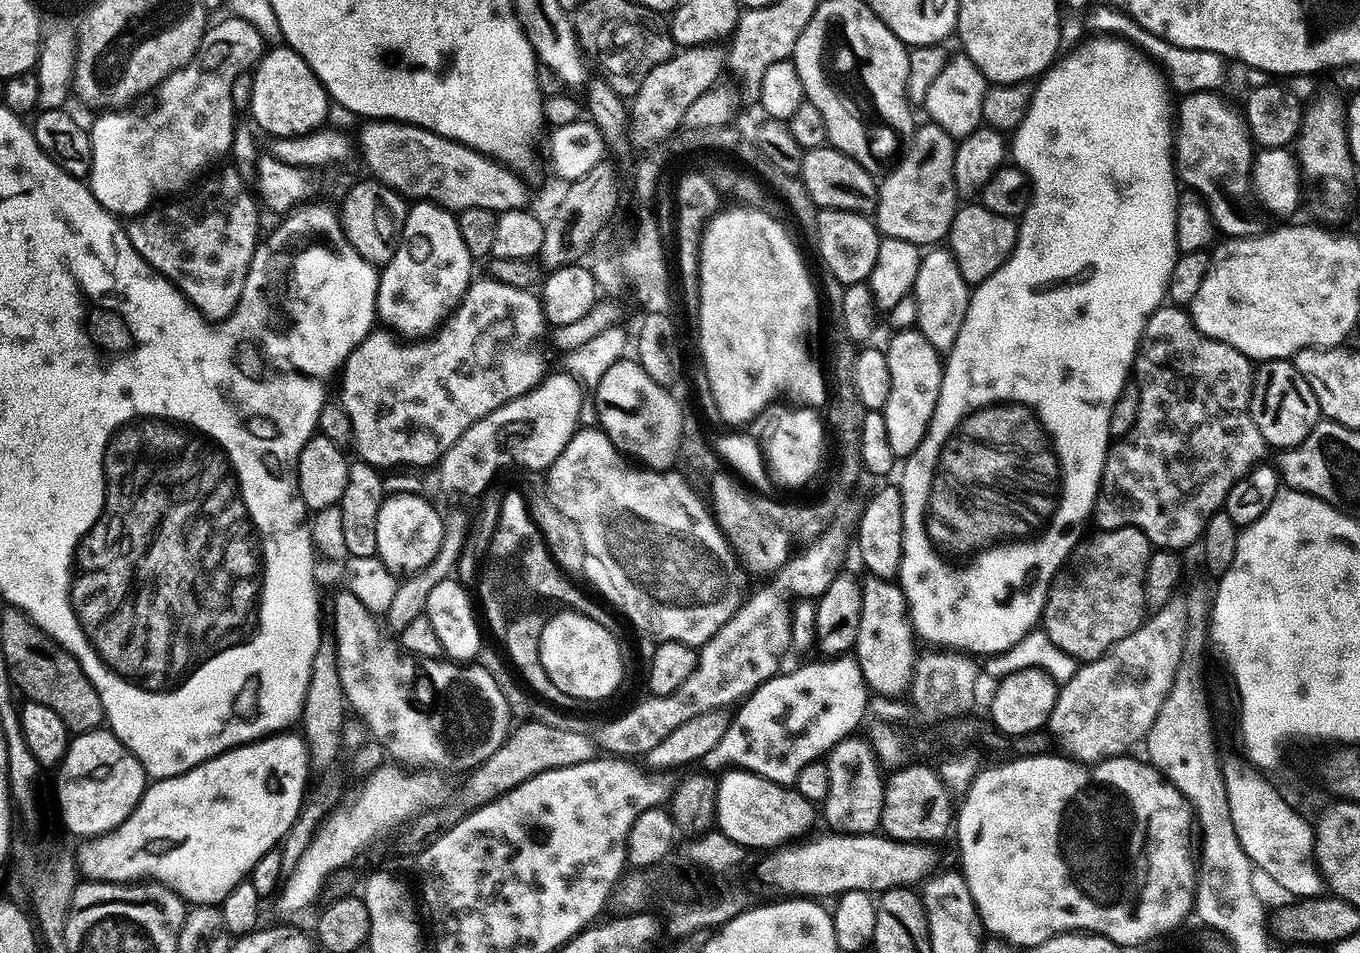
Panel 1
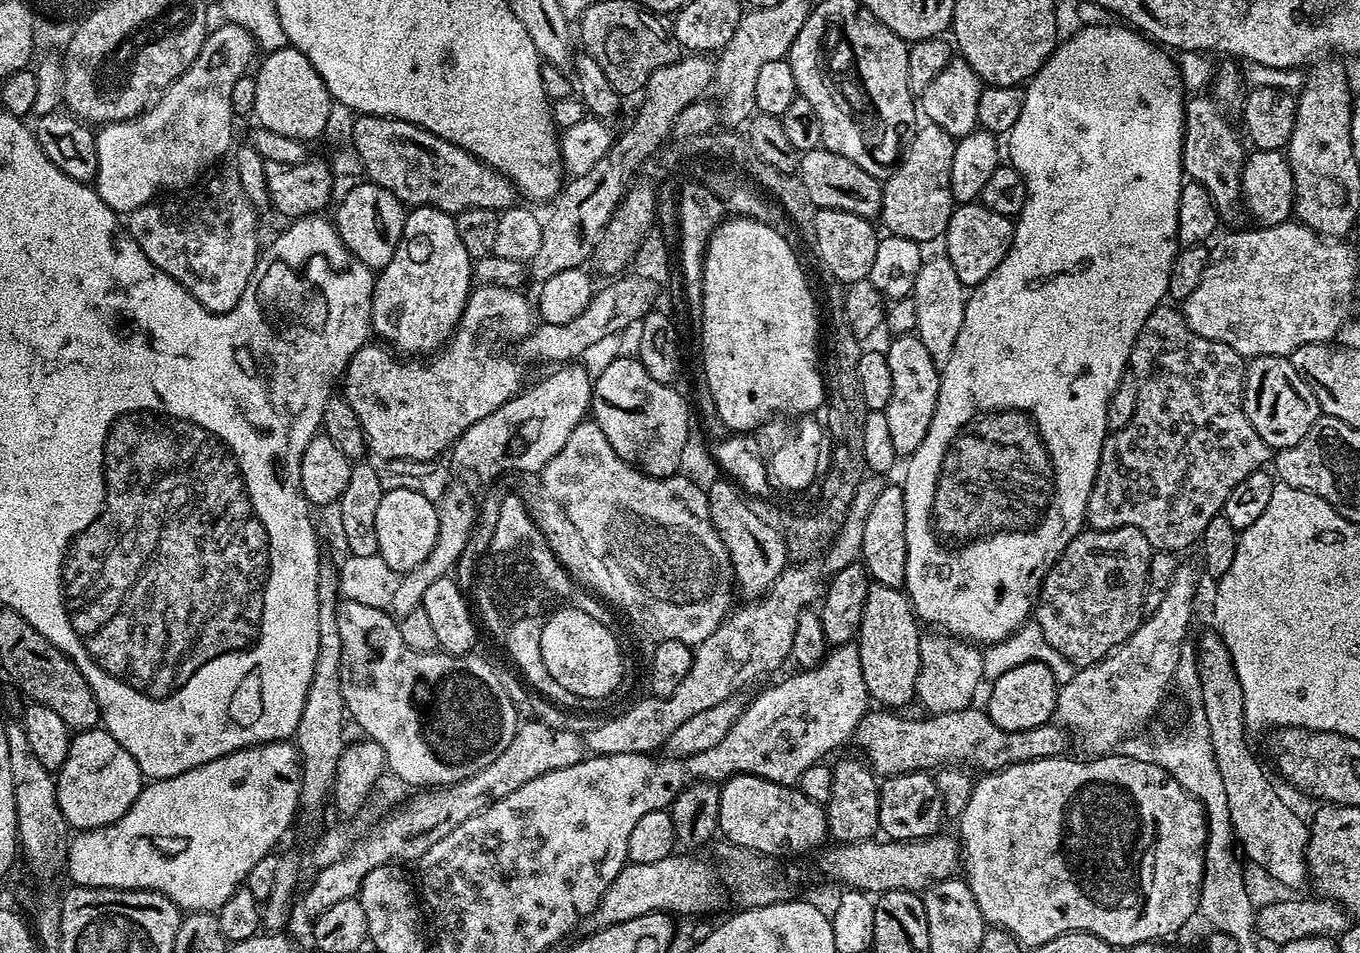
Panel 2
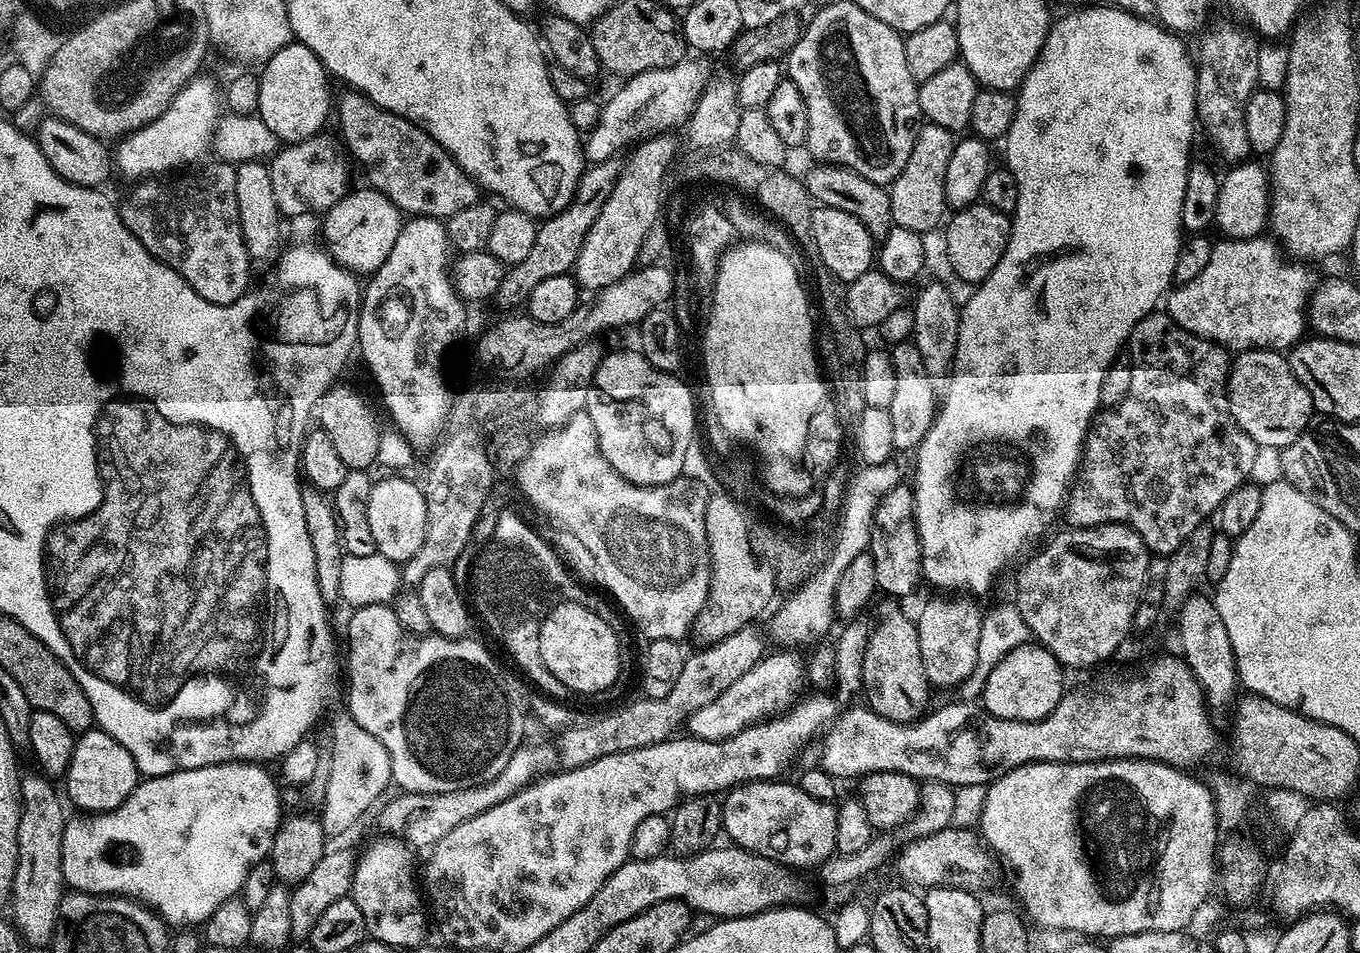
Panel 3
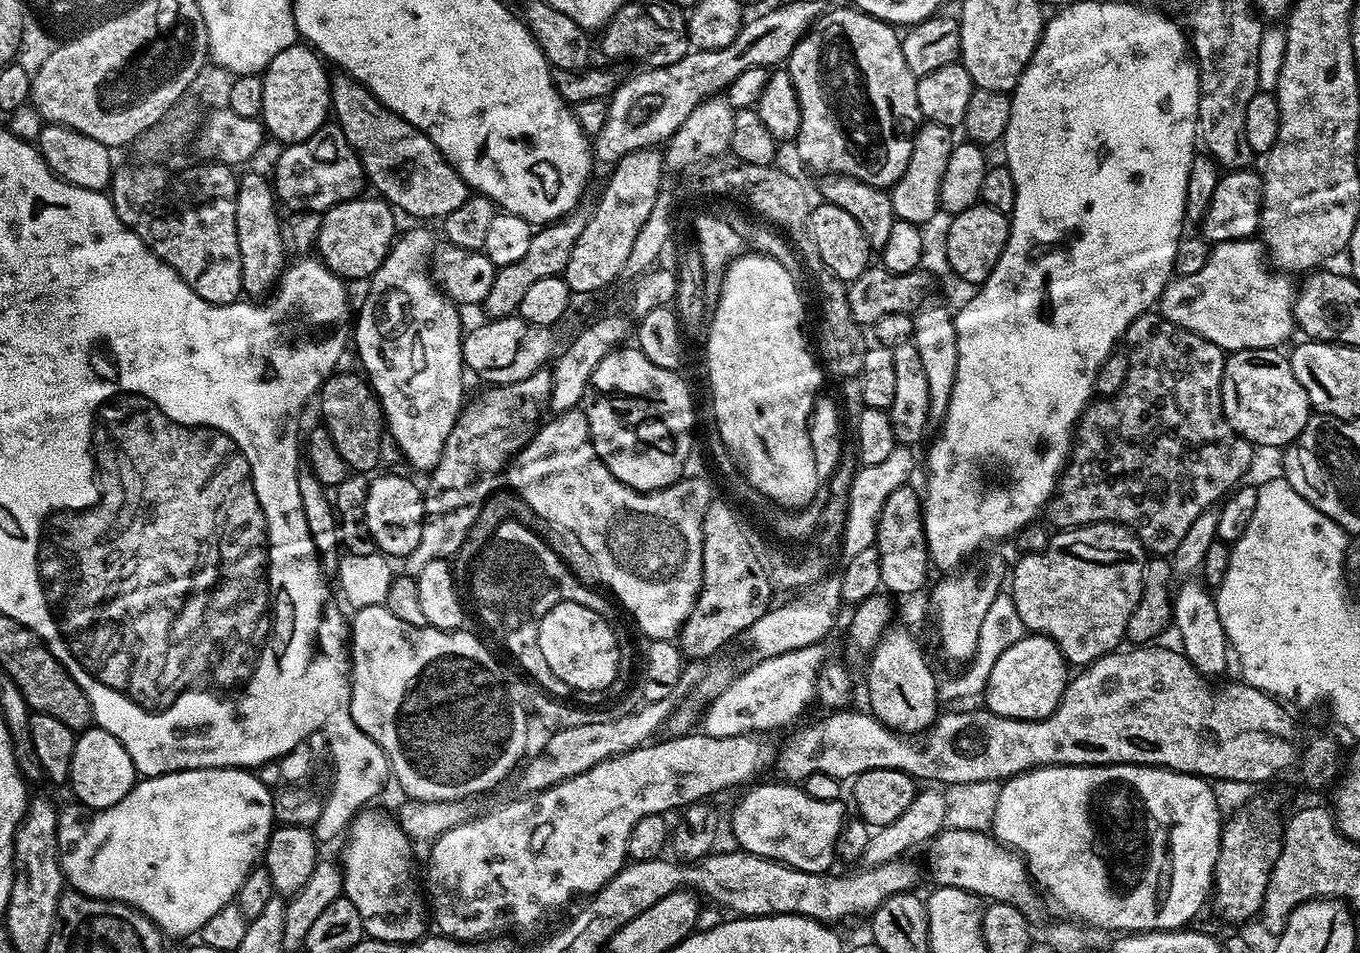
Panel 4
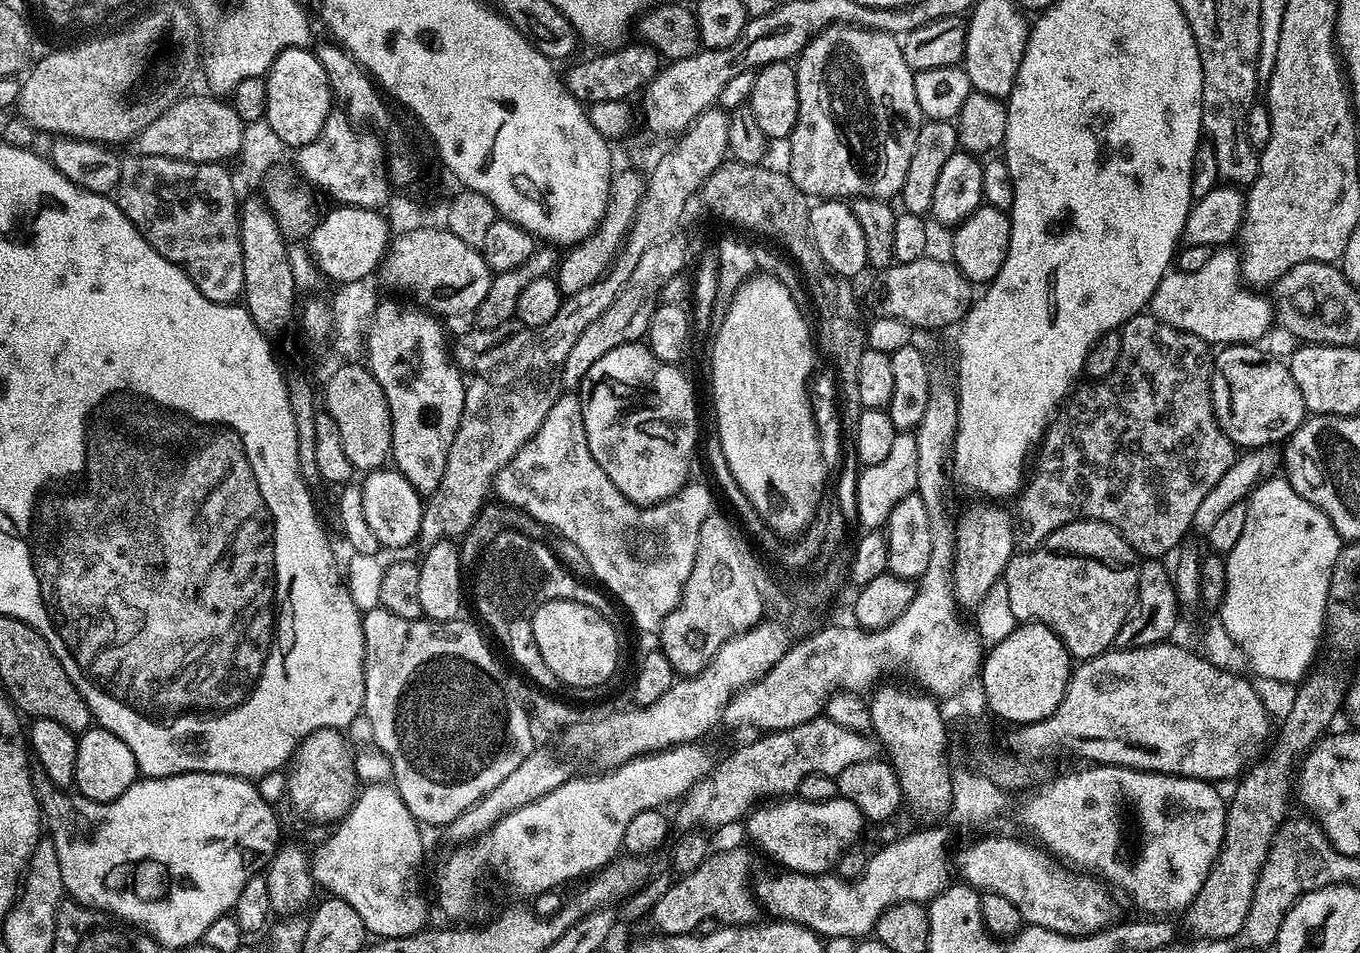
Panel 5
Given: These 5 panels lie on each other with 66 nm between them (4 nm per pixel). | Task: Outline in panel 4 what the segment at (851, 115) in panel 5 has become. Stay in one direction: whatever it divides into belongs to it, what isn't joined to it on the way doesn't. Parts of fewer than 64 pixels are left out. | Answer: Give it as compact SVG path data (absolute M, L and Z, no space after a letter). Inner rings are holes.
M851 6L825 11L824 15L808 29L808 33L798 42L791 56L786 61L786 70L792 75L792 81L798 94L798 102L802 110L802 126L800 133L796 135L794 147L800 155L800 160L808 168L813 168L816 174L835 174L837 176L849 176L856 178L858 182L866 182L875 188L891 189L892 185L902 178L906 170L906 162L910 162L910 150L916 137L916 132L922 123L920 107L918 106L918 94L916 93L917 77L906 66L906 58L902 58L901 37L896 36L897 29L884 20L874 18L870 14L861 12L860 9Z

